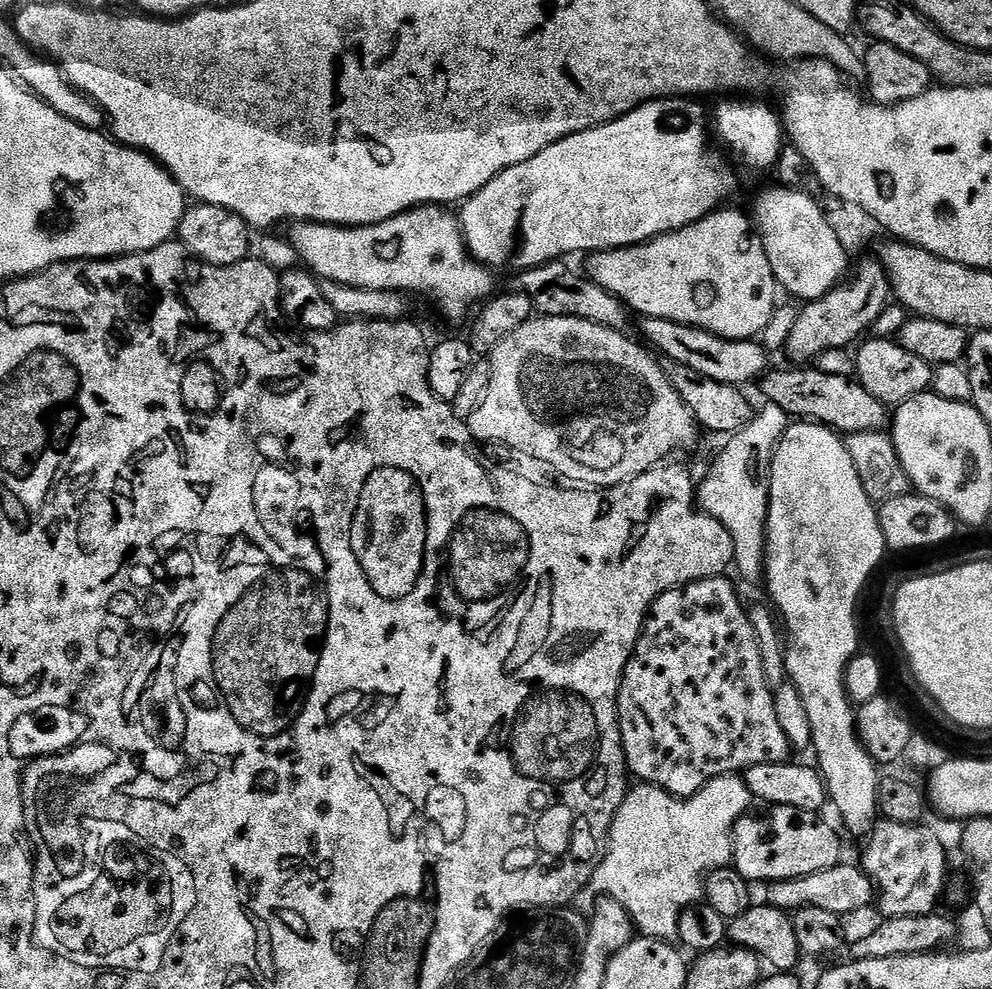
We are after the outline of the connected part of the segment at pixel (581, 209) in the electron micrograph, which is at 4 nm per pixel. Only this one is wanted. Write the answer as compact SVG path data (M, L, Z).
M672 98L662 100L651 100L649 104L639 104L632 112L627 112L609 124L600 124L597 128L582 130L578 134L570 134L534 154L534 158L526 158L518 166L510 166L502 170L482 190L478 190L473 196L463 201L459 209L458 219L460 231L464 233L464 243L468 245L468 250L479 264L486 264L493 270L499 268L516 268L523 270L526 268L537 268L539 264L550 264L564 258L567 252L608 252L612 248L630 248L634 244L646 244L649 240L655 240L657 236L663 236L666 232L677 232L680 228L685 228L691 224L696 224L703 216L708 216L711 212L717 211L728 200L728 195L736 188L736 176L732 173L732 168L708 145L708 136L704 133L704 128L700 124L684 124L681 128L667 128L664 123L668 120L668 112L676 108L677 101Z

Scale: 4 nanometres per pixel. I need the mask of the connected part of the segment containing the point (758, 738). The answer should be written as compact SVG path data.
M727 575L711 576L661 594L648 611L648 618L644 621L644 628L624 668L624 677L620 683L620 693L616 699L616 716L620 720L620 737L628 771L637 781L653 784L654 787L669 792L672 796L683 798L698 794L712 781L713 776L742 774L750 766L785 763L791 757L788 755L793 755L794 752L792 744L778 723L778 714L774 710L774 690L764 677L762 654L759 653L758 638L755 637L754 626L748 617L749 609L740 601L735 586L728 579Z

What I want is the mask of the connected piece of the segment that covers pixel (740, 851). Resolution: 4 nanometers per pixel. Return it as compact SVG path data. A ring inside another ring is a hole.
M790 806L773 807L765 816L745 814L732 827L732 864L749 882L789 880L841 863L836 832L815 812Z

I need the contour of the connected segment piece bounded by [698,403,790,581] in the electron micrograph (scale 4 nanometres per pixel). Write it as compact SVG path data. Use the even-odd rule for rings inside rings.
M765 403L764 409L757 411L751 422L742 430L731 433L727 437L728 445L720 452L720 457L712 464L712 469L704 476L704 481L698 484L698 504L708 516L713 516L726 530L730 530L730 538L734 542L736 551L735 567L740 567L740 576L744 580L765 579L764 557L768 546L768 475L772 469L772 459L776 453L776 447L784 432L790 426L790 417L782 406Z

